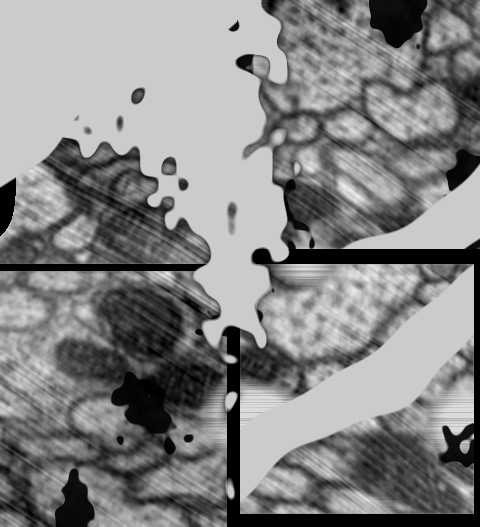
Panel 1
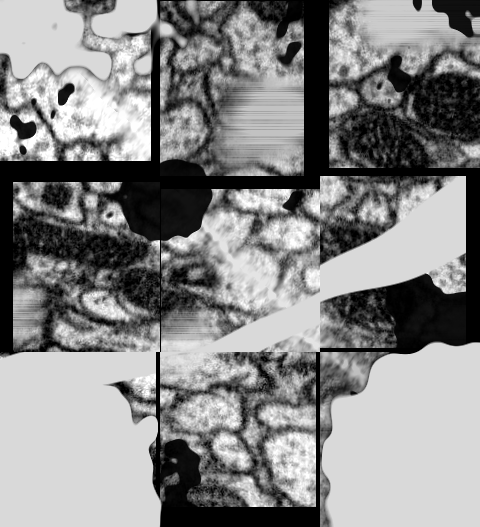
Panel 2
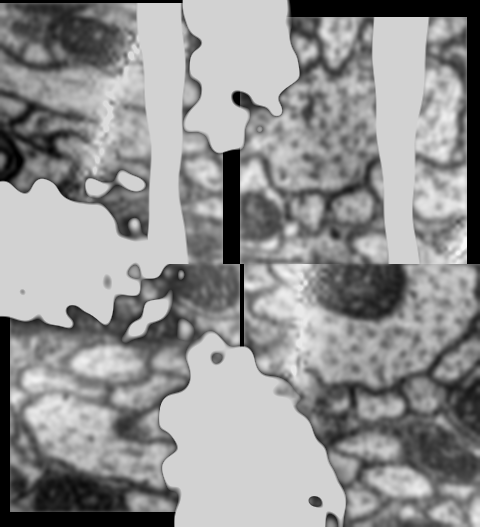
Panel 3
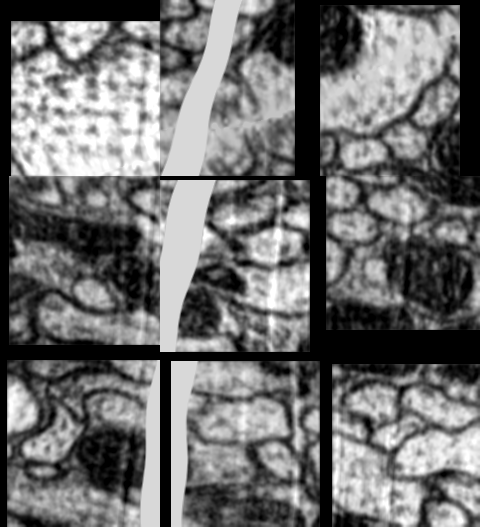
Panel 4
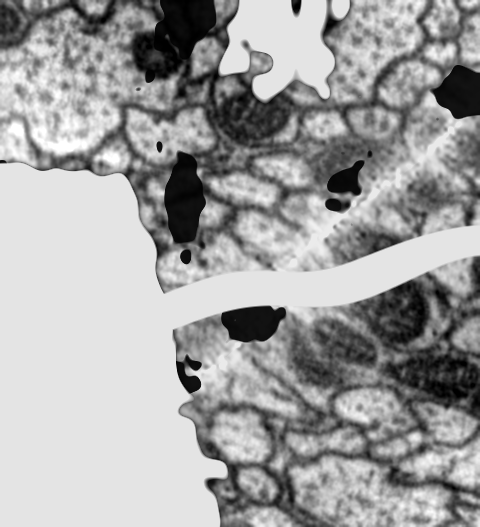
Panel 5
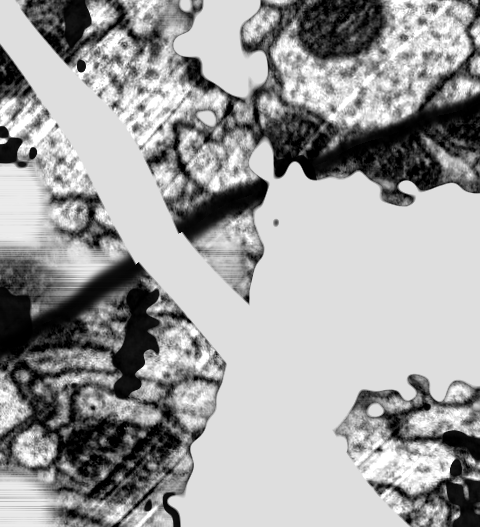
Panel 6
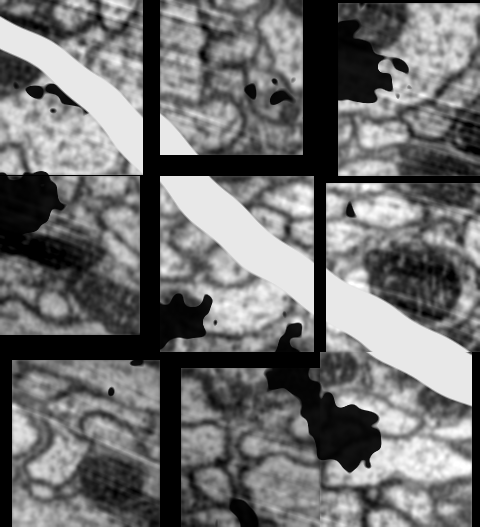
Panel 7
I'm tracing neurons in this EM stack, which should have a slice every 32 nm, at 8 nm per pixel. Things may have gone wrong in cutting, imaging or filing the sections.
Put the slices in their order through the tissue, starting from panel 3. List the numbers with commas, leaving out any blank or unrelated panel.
3, 7, 4, 2, 1, 6, 5

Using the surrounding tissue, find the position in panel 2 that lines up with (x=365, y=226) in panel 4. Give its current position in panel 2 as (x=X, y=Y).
(x=306, y=232)

